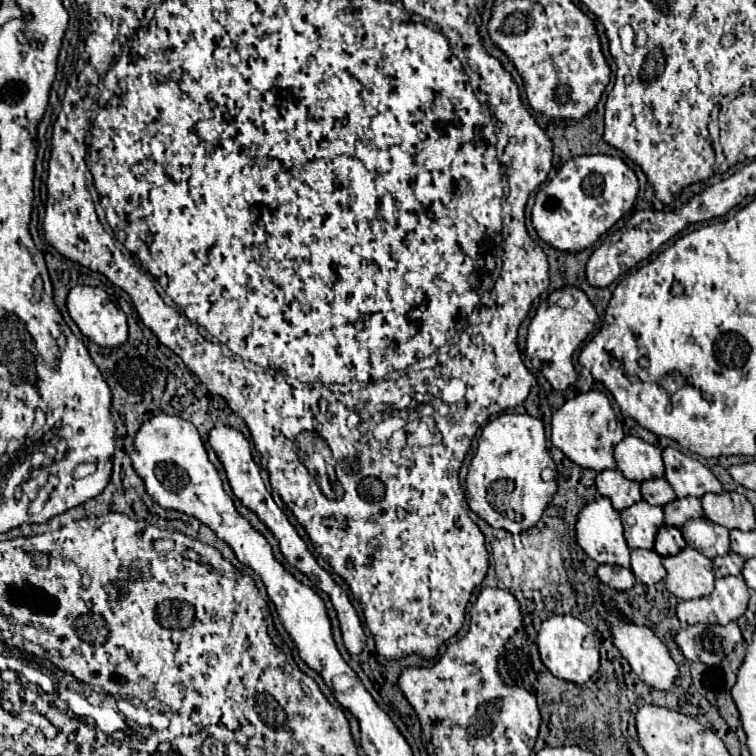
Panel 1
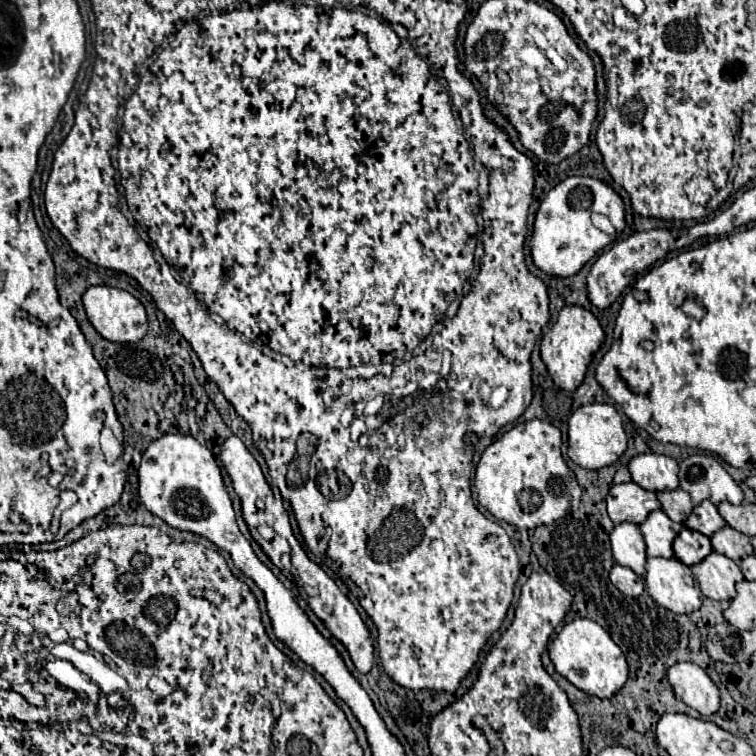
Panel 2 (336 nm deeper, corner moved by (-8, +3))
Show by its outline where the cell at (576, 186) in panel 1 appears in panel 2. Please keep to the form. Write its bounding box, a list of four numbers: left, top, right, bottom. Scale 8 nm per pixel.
[531,177,625,277]

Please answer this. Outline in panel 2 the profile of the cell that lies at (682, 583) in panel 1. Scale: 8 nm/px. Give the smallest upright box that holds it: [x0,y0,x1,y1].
[691,551,743,601]

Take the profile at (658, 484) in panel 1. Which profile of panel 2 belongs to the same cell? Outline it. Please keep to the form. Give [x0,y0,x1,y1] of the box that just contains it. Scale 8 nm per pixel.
[657,489,693,525]

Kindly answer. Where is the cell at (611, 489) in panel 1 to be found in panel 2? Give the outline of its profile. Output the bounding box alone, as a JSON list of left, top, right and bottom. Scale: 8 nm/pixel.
[607,481,661,525]

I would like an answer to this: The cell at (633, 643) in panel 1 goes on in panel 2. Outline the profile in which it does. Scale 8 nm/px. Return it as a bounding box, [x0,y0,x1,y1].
[667,663,719,717]

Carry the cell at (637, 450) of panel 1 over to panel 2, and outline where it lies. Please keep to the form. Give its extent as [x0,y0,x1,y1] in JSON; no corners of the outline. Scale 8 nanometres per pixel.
[629,453,679,491]

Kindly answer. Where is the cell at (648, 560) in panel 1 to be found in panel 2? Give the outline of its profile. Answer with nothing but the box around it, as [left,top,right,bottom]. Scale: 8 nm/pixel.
[647,559,701,613]

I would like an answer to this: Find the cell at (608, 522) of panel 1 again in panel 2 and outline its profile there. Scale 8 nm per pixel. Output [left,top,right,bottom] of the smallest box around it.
[609,525,645,575]

